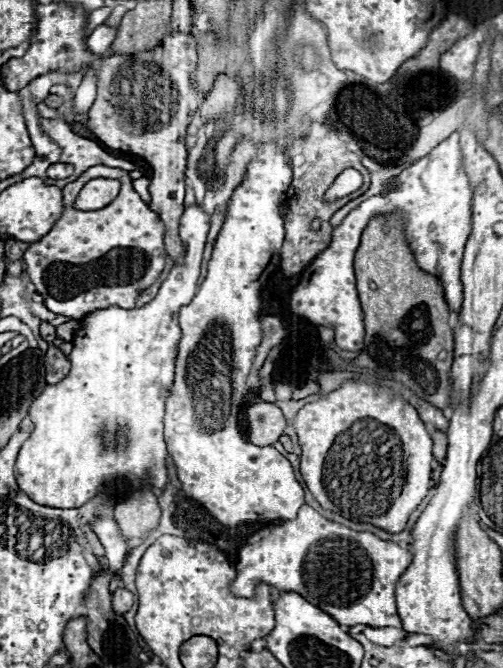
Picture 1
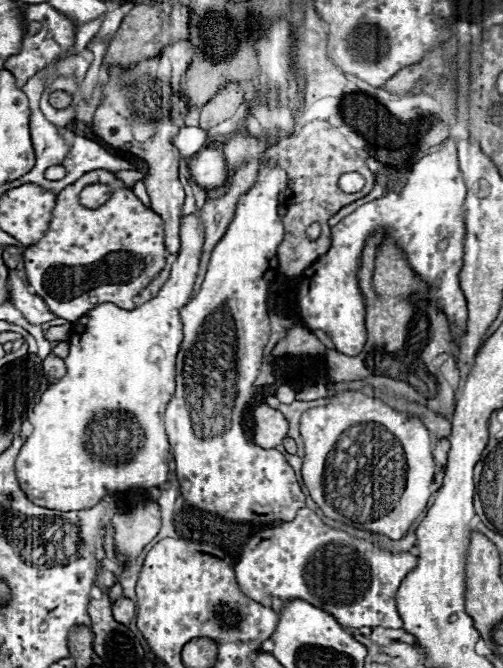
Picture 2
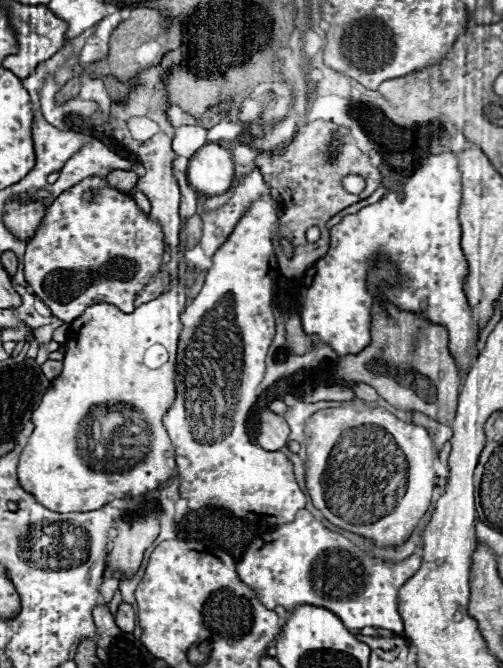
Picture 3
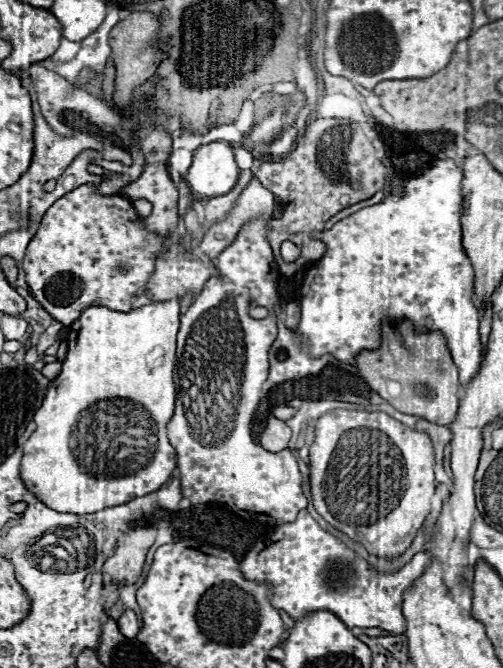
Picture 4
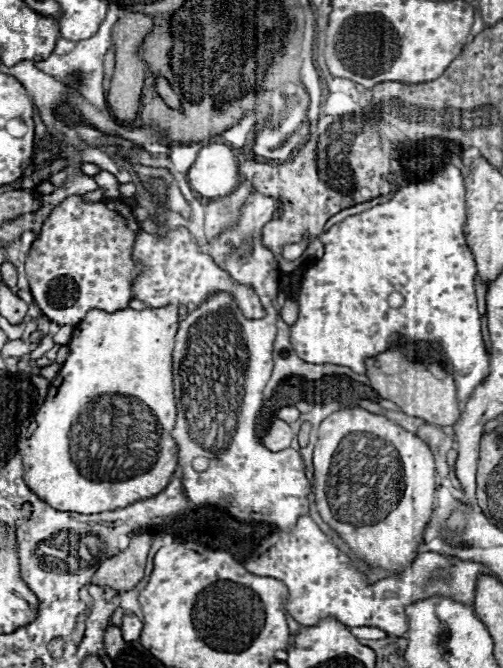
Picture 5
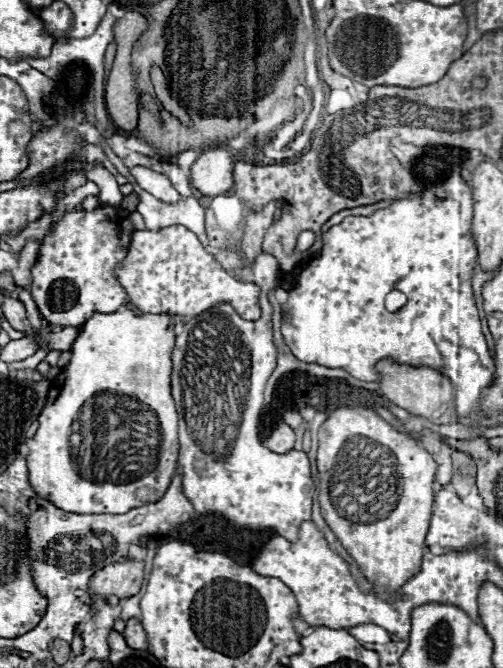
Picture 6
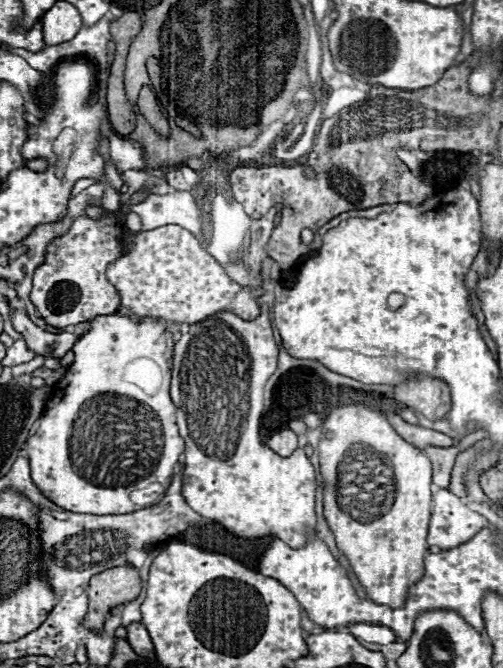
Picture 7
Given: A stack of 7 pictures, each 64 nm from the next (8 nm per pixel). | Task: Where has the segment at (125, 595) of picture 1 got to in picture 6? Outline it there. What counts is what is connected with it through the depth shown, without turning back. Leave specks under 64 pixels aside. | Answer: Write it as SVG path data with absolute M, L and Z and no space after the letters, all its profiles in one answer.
M130 618L126 622L126 630L124 630L124 638L128 642L130 648L136 648L136 650L148 650L148 640L146 640L146 632L140 624L140 620L136 618Z

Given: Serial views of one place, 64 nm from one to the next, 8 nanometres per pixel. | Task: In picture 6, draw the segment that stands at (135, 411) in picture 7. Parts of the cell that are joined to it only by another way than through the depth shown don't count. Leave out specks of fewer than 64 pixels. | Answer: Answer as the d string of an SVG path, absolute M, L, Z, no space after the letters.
M120 310L112 314L94 314L84 322L84 328L80 330L76 342L72 344L72 360L62 370L60 376L50 386L50 394L46 400L46 406L40 412L40 428L36 430L34 438L26 440L28 444L28 478L32 482L32 488L40 498L48 498L54 506L60 510L76 512L76 514L124 514L136 506L142 506L140 500L136 500L136 490L144 486L152 486L156 492L156 498L162 498L166 488L170 486L170 480L176 470L178 460L178 412L172 394L170 394L170 374L172 374L172 348L174 348L174 324L168 314L134 314L132 310Z

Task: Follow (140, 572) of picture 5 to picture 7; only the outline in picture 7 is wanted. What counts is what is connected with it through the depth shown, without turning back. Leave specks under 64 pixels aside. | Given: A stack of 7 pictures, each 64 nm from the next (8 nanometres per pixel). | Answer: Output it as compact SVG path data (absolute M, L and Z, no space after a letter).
M134 566L110 568L96 574L88 586L88 614L84 616L84 626L92 632L102 632L104 622L112 608L136 600L140 594L140 576Z

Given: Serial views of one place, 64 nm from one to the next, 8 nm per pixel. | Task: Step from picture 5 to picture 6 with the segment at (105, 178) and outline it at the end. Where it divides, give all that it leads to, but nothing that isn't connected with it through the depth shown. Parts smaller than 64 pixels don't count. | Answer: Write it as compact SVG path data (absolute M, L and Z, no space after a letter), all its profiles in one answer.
M92 162L92 168L90 170L84 170L84 168L76 168L78 174L86 176L88 180L94 180L100 188L99 202L102 206L114 206L118 208L120 202L122 202L122 194L118 190L118 184L114 180L114 176L100 164L100 162Z

